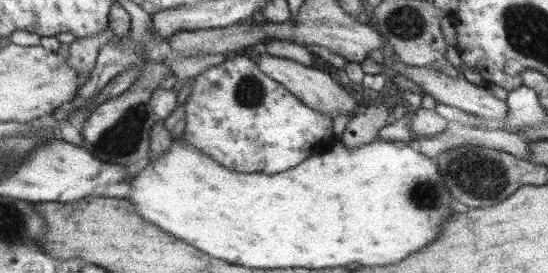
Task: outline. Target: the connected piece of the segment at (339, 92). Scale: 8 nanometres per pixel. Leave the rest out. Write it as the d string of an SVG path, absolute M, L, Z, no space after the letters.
M271 55L260 57L255 63L271 80L278 81L279 84L282 84L295 97L298 97L303 104L323 113L326 117L333 119L333 117L340 114L344 114L347 117L356 116L357 112L355 113L354 110L358 110L359 102L337 84L337 82L333 81L329 77L330 74L307 67L306 65L297 64L292 60Z

